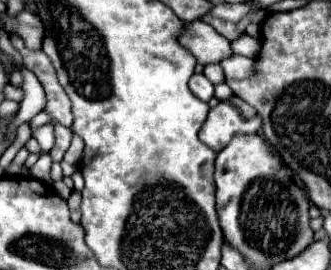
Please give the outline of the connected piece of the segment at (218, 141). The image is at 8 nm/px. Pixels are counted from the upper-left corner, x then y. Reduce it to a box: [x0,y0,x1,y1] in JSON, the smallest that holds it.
[199,101,261,153]

